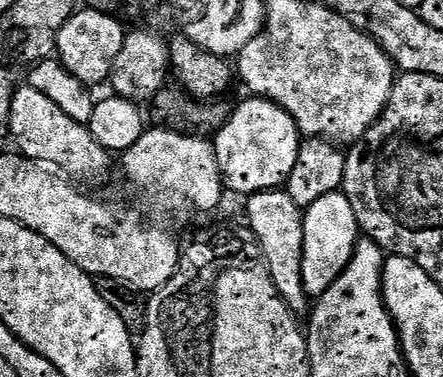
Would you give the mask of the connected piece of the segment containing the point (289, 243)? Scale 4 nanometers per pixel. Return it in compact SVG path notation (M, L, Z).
M283 189L260 191L247 197L245 201L247 225L258 245L262 248L262 256L269 266L269 273L276 285L277 294L290 311L295 314L306 314L311 311L312 300L304 288L302 262L304 246L304 212L296 206Z

